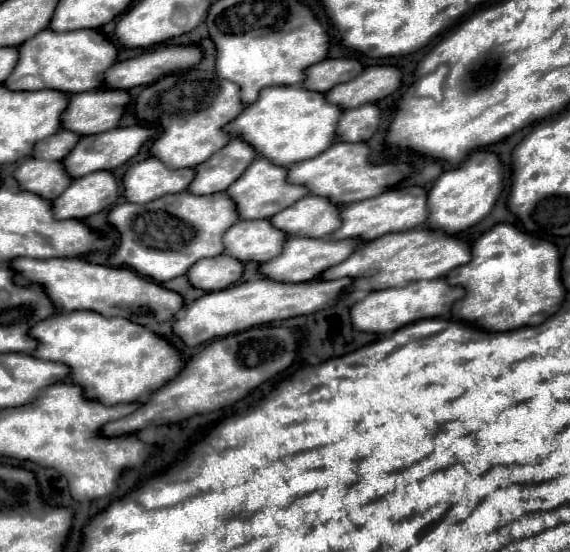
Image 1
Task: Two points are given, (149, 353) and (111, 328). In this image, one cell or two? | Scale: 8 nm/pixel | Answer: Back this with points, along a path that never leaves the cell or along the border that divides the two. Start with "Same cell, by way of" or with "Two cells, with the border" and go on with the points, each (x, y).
Same cell, by way of (127, 350), (103, 333)

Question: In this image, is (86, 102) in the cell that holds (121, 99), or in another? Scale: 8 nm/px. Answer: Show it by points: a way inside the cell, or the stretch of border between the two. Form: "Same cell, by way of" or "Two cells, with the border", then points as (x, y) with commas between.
Same cell, by way of (103, 97)

